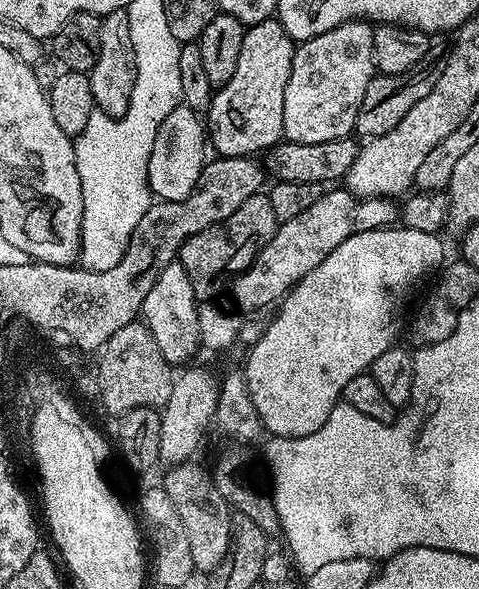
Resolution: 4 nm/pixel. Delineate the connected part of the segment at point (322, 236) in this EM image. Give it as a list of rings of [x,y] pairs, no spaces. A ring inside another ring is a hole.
[[[344,187],[334,188],[337,188],[334,192],[322,191],[319,199],[311,202],[303,214],[295,214],[295,218],[278,223],[271,242],[263,246],[251,266],[232,277],[233,300],[243,311],[257,312],[268,304],[276,305],[289,289],[311,274],[311,270],[315,270],[315,266],[319,266],[319,262],[323,262],[335,246],[347,242],[347,238],[354,234],[388,228],[398,223],[399,208],[392,199],[384,196],[358,198]]]

